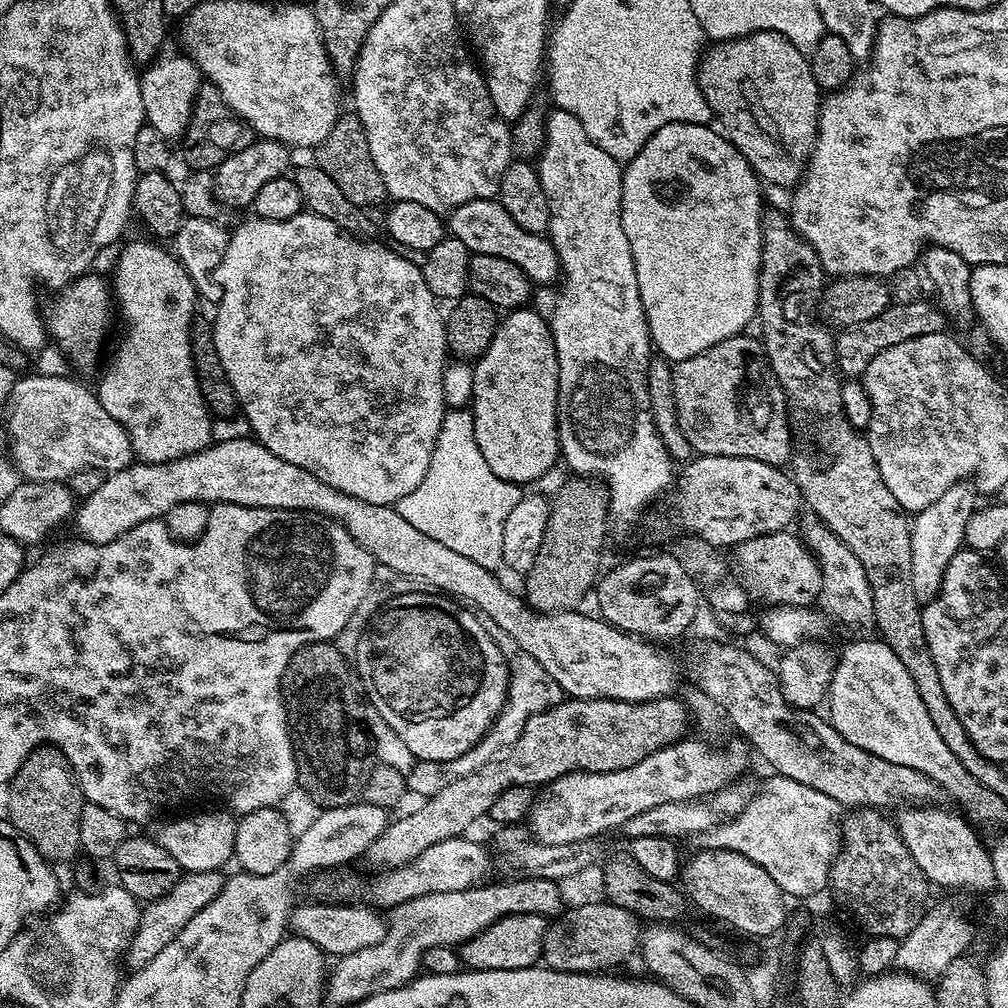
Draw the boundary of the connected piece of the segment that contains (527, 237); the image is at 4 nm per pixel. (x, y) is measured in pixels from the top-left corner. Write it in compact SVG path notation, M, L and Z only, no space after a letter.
M499 199L460 200L457 205L452 213L447 213L446 228L450 236L462 242L472 256L506 258L506 262L514 262L514 266L521 268L536 286L557 283L560 276L560 259L547 235L522 230L522 226L518 226L518 222L510 218Z

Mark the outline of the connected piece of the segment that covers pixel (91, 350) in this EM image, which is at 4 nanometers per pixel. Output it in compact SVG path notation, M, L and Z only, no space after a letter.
M85 274L75 277L71 284L59 289L57 296L60 297L58 297L49 308L46 308L46 332L50 337L51 343L53 340L53 342L60 347L61 354L64 355L78 371L94 371L93 373L95 373L98 365L101 363L100 351L104 348L104 339L108 336L108 327L112 324L112 316L114 320L114 308L112 312L112 300L114 304L114 296L110 291L109 281L105 279L105 277L104 281L102 277L92 275L93 274Z

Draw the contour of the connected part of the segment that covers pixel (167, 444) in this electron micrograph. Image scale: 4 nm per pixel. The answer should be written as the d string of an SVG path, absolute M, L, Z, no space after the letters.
M136 240L133 244L126 245L116 260L116 273L110 276L119 303L120 300L124 303L124 309L121 312L119 309L118 312L119 319L121 316L128 325L124 328L124 337L121 338L112 361L103 365L104 373L103 368L99 373L100 385L95 385L94 391L102 410L106 410L106 414L110 414L110 418L114 418L114 422L118 422L126 430L132 443L133 457L142 464L161 464L207 448L214 440L214 420L208 407L204 405L190 350L192 321L197 315L196 304L198 305L196 287L169 249L167 252L166 249L151 244L156 242L148 240Z

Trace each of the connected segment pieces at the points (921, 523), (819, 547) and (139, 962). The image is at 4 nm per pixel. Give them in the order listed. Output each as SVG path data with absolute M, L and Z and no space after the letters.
M960 481L950 486L937 502L932 502L924 510L915 513L911 521L911 589L915 600L922 606L932 601L940 592L944 581L945 568L950 558L961 551L964 544L966 522L973 512L980 506L982 496L978 490L972 496L964 496L964 492L971 492L974 486L971 481Z
M814 524L806 534L805 547L819 562L822 574L822 590L817 603L823 613L827 612L838 621L848 626L860 626L873 621L873 594L870 591L869 580L865 576L862 564L845 543L842 543L829 528Z
M220 870L189 872L181 875L179 882L170 891L159 899L149 901L142 909L139 918L139 926L128 944L124 955L125 963L129 964L129 969L141 968L150 962L159 951L173 941L186 922L195 914L210 904L221 893L227 884L227 875Z

